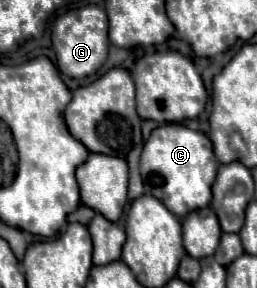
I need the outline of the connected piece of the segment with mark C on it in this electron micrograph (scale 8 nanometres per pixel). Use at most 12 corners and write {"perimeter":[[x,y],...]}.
{"perimeter":[[152,130],[144,190],[172,214],[212,200],[218,160],[206,134]]}

